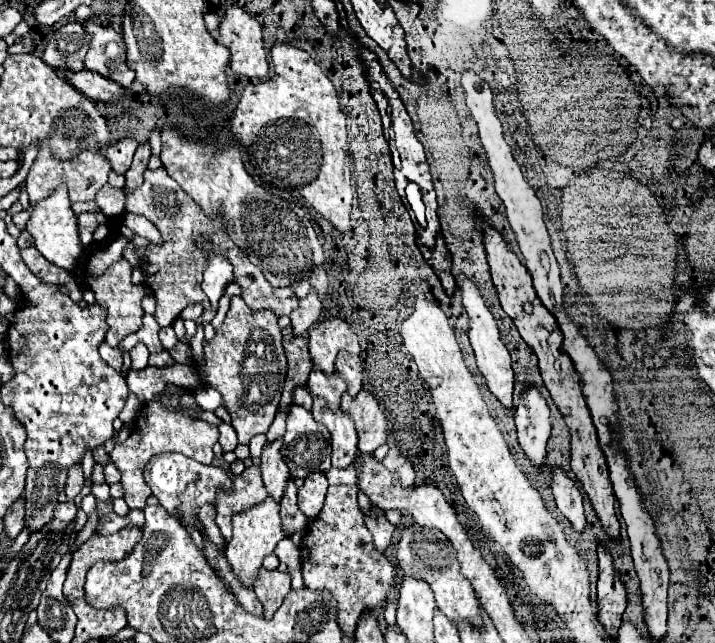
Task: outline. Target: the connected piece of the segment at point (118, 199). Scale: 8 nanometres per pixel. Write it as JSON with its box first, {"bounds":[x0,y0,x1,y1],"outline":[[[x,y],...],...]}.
{"bounds":[95,184,125,216],"outline":[[[105,184],[97,196],[95,196],[97,206],[103,210],[105,216],[121,216],[125,210],[125,194],[119,188],[113,188],[111,184]]]}

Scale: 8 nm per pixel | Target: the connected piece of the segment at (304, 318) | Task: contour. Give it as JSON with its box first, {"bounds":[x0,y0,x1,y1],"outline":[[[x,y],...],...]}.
{"bounds":[291,288,321,336],"outline":[[[315,288],[309,290],[309,294],[305,298],[299,300],[299,306],[291,312],[291,324],[293,324],[293,332],[297,336],[303,336],[317,320],[321,314],[321,302],[317,298]]]}

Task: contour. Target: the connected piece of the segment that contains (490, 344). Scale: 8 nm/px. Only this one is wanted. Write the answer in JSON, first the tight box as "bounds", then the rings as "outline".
{"bounds":[455,274,515,408],"outline":[[[459,274],[455,278],[457,282],[457,288],[461,290],[461,300],[463,300],[463,310],[469,314],[469,342],[471,342],[471,348],[475,352],[475,358],[477,358],[477,366],[481,370],[481,374],[485,376],[487,380],[487,386],[491,390],[491,394],[507,408],[511,408],[511,394],[513,394],[513,382],[515,382],[515,376],[513,376],[513,368],[511,368],[511,356],[509,356],[509,350],[505,348],[505,344],[501,342],[499,338],[499,328],[495,324],[495,318],[493,314],[489,312],[489,308],[485,306],[481,294],[479,294],[479,288],[477,284],[465,276],[465,274]]]}

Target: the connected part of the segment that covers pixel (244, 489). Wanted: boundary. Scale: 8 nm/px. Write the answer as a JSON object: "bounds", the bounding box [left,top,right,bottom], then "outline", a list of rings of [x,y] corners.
{"bounds":[215,466,267,542],"outline":[[[249,466],[241,476],[233,476],[229,492],[219,492],[215,500],[215,522],[227,542],[231,542],[231,516],[263,502],[263,498],[267,498],[267,490],[257,466]]]}

